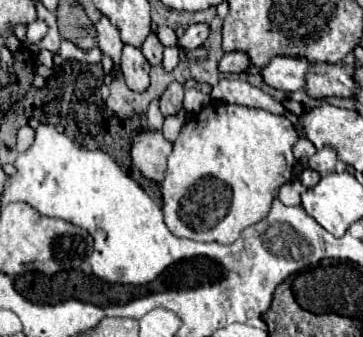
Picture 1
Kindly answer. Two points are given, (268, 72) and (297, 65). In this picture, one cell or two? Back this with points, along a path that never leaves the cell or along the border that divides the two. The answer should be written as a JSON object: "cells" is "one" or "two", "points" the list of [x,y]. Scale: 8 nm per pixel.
{"cells":"one","points":[[282,65]]}

